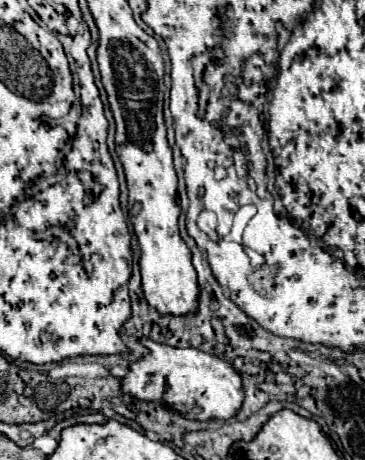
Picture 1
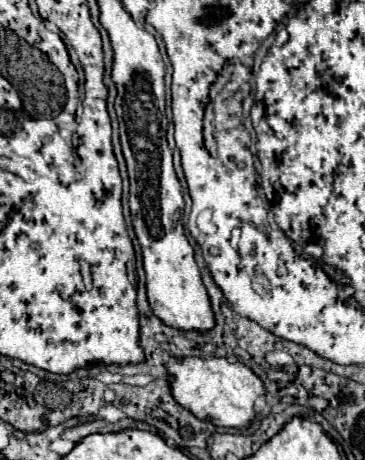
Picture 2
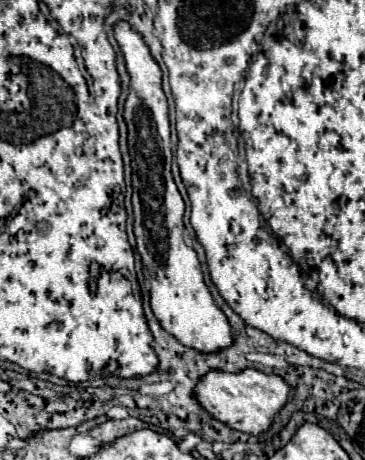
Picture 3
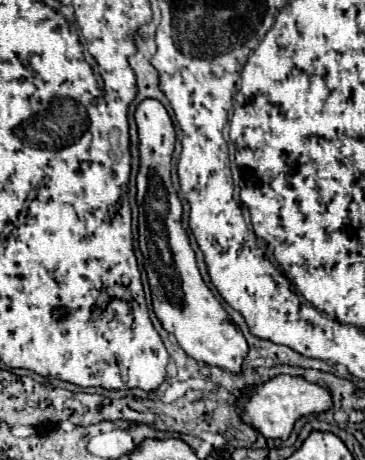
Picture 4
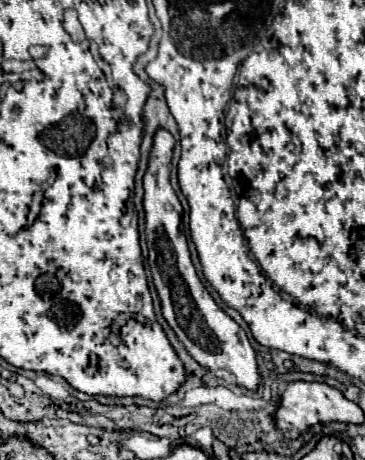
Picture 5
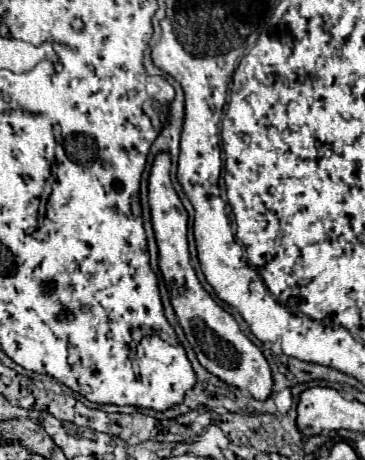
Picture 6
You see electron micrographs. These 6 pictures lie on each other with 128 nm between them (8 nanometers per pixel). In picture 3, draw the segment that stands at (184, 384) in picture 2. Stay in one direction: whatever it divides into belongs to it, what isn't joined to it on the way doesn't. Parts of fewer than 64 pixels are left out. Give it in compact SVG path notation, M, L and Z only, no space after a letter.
M246 368L240 372L222 372L222 370L208 370L204 376L198 378L194 386L194 398L198 404L212 414L216 420L224 422L232 430L240 430L246 434L262 434L278 410L286 404L292 388L276 374L264 374L254 368Z

